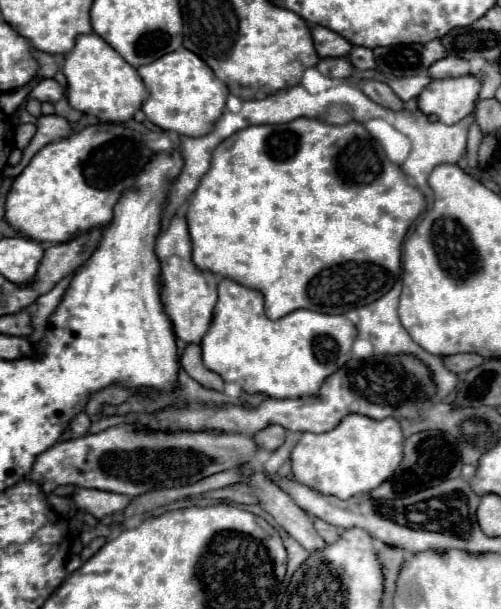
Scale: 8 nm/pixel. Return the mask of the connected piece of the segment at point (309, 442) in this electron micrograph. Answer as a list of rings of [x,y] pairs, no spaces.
[[[348,414],[342,422],[322,434],[304,432],[292,450],[292,474],[300,484],[312,486],[322,494],[348,500],[356,494],[366,494],[388,480],[400,466],[404,452],[404,434],[400,422],[392,416],[374,420],[362,414]]]

